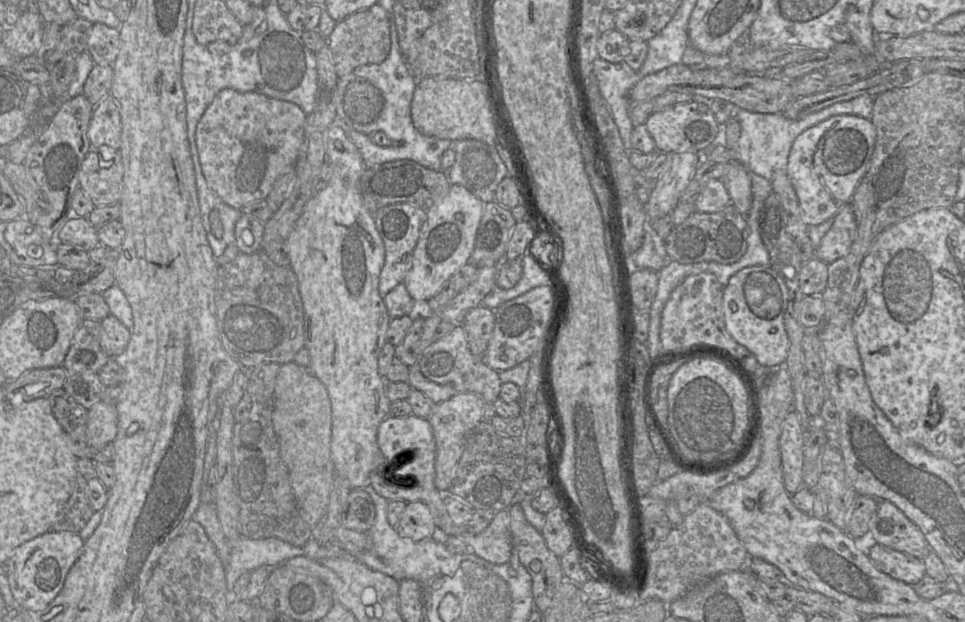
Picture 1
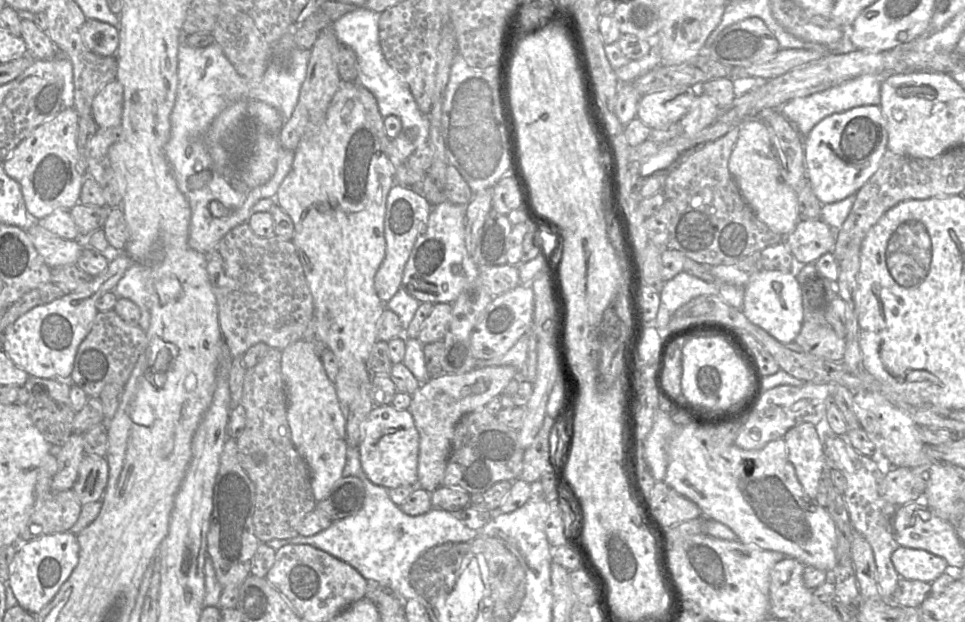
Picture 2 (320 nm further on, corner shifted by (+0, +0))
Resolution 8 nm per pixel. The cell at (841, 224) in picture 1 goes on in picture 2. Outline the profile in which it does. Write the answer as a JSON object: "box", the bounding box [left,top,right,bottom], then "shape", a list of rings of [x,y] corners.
{"box":[783,219,835,266],"shape":[[[822,219],[799,220],[783,240],[796,266],[815,263],[823,254],[832,252],[835,231]]]}

